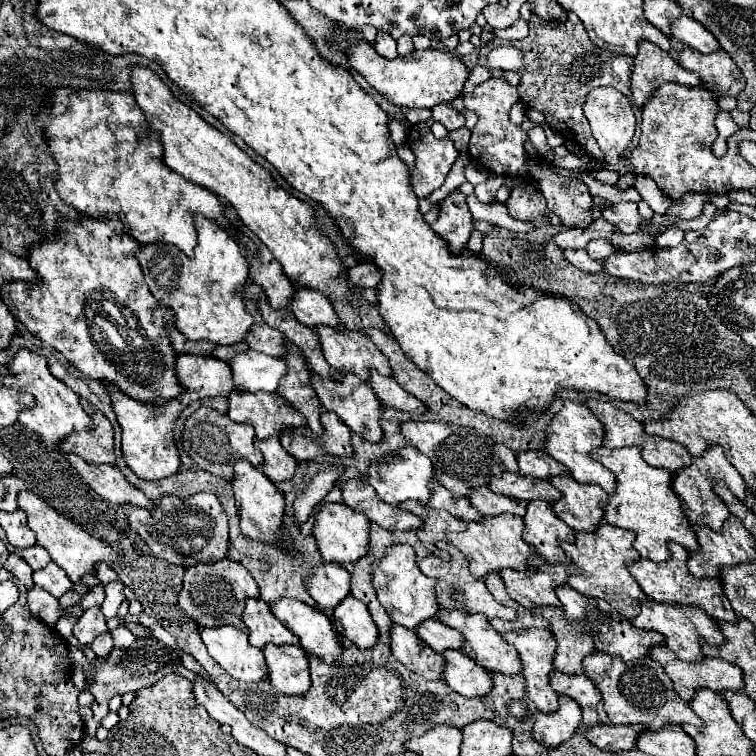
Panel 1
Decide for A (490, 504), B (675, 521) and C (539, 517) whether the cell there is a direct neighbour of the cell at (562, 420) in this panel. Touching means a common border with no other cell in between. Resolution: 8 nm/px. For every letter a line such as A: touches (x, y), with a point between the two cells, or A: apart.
A: apart
B: touches (606, 468)
C: apart

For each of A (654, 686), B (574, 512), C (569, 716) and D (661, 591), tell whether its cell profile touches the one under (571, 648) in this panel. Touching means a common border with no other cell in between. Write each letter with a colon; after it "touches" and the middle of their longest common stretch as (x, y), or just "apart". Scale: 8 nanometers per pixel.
A: touches (584, 659)
B: apart
C: apart
D: apart

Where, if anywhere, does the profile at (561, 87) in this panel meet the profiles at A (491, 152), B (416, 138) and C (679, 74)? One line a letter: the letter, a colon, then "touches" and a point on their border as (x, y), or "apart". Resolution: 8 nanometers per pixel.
A: touches (518, 94)
B: apart
C: touches (630, 80)

